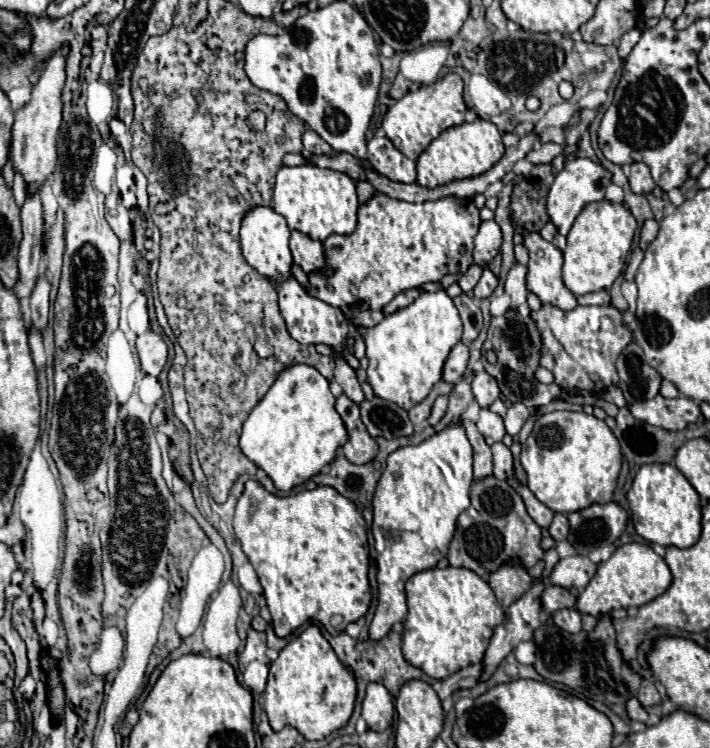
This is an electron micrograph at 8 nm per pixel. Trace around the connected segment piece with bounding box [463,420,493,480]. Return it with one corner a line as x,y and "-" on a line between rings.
463,420
463,426
465,426
467,438
469,438
471,446
473,446
473,474
475,474
475,480
491,476
493,474
491,448
487,446
485,438
479,434
477,426
471,420

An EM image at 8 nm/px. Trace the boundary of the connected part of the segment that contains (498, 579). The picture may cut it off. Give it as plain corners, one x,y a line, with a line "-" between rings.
503,564
499,570
491,572
489,586
493,588
499,604
503,608
511,606
519,596
523,596
533,584
533,578
521,566

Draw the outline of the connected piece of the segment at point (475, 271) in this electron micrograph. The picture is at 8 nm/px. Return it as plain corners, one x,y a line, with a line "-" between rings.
473,264
461,278
459,278
459,286
461,286
461,290
463,292
471,292
473,290
473,286
477,284
477,280
481,278
481,272
483,272
483,266
477,266
477,264

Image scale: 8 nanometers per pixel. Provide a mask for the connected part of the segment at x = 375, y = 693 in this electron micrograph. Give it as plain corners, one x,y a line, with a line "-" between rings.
369,684
367,696
363,700
363,718
369,730
383,732
391,726
395,714
393,698
383,684

